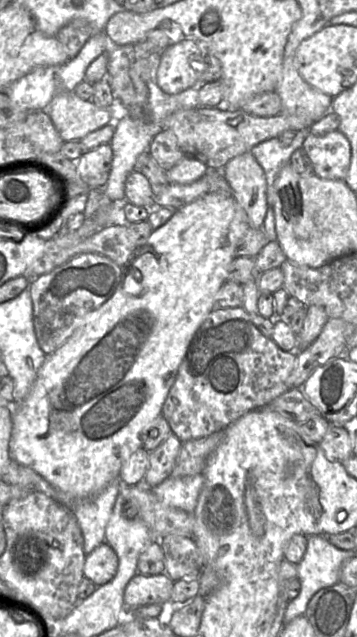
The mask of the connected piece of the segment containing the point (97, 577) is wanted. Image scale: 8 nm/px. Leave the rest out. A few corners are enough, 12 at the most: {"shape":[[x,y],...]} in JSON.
{"shape":[[103,542],[86,555],[83,573],[97,587],[111,581],[118,556]]}

